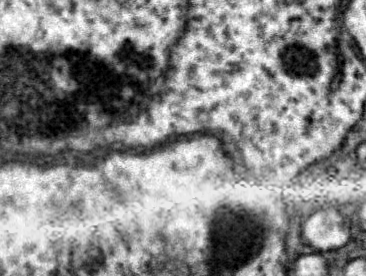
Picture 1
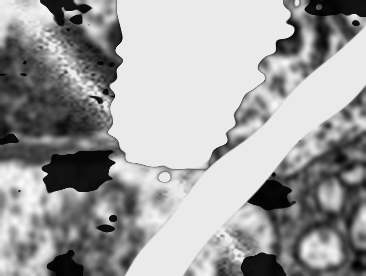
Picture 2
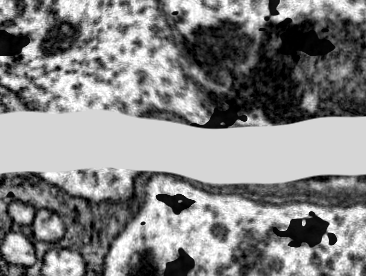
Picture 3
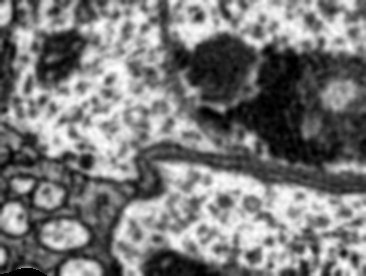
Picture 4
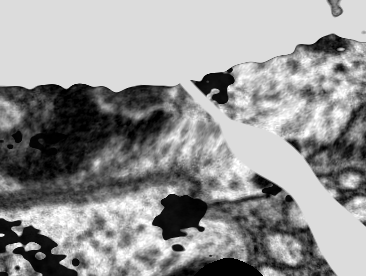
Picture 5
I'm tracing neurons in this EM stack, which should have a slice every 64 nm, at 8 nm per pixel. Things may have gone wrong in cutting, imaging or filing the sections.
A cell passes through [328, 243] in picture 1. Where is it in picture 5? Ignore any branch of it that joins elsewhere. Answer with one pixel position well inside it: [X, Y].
[280, 248]

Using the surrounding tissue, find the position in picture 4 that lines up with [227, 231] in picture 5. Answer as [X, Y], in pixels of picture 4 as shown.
[137, 225]

